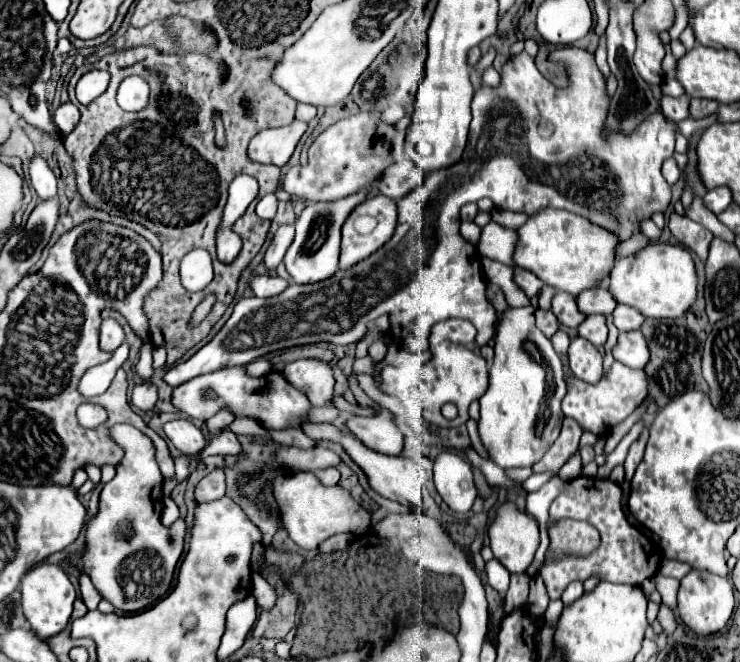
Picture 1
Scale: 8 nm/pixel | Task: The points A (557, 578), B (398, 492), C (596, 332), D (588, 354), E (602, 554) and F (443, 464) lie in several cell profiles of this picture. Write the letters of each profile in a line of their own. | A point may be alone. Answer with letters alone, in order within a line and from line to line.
A E
B
C
D
F

